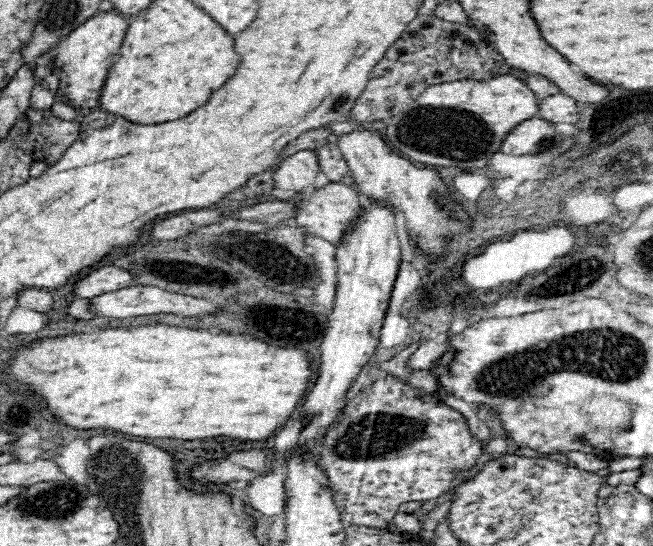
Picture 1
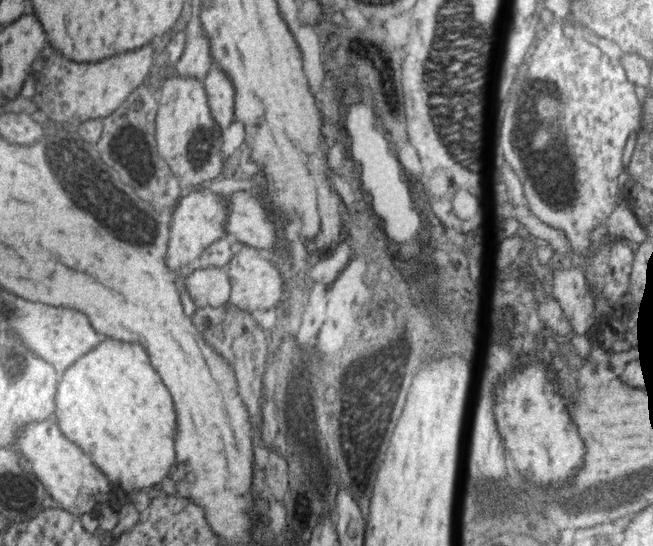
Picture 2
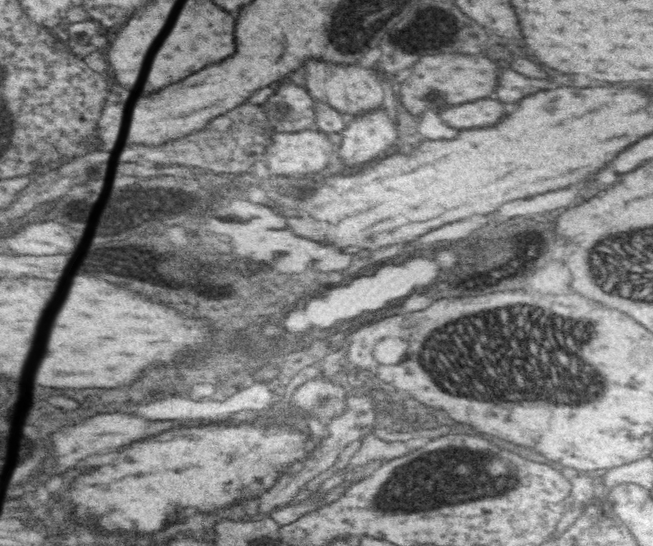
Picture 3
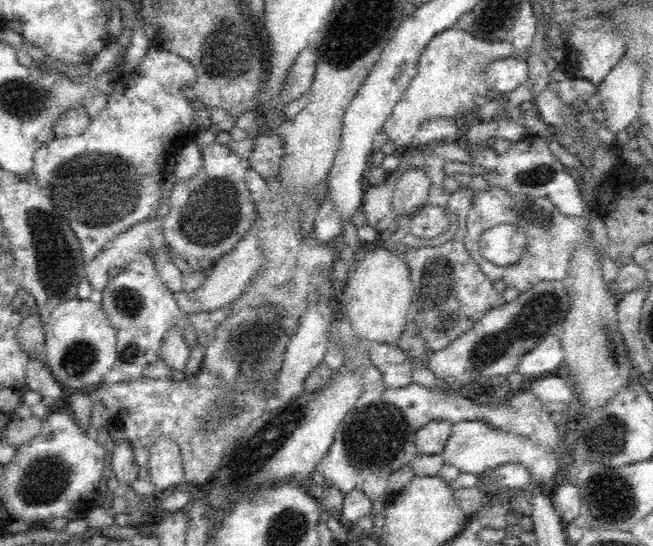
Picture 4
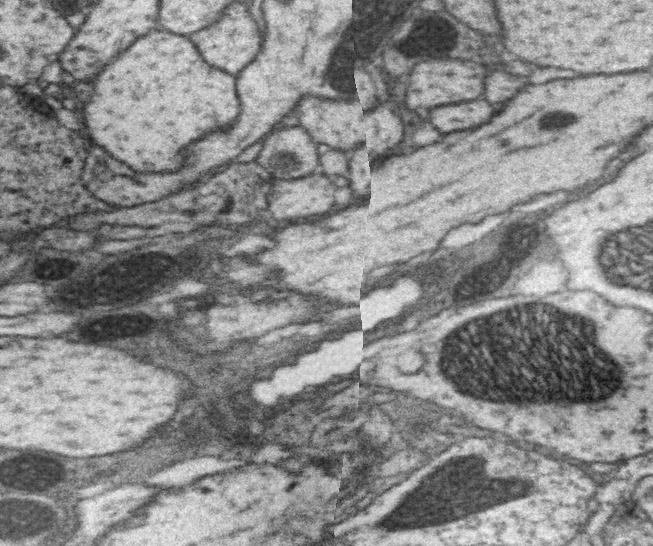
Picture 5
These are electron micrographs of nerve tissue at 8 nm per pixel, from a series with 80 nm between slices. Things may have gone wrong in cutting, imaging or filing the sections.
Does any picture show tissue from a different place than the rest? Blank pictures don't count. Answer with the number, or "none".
4

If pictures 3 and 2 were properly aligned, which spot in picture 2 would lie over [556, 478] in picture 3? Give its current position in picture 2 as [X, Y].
[548, 47]

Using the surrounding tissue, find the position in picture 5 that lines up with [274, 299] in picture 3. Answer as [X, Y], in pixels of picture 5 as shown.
[289, 349]

